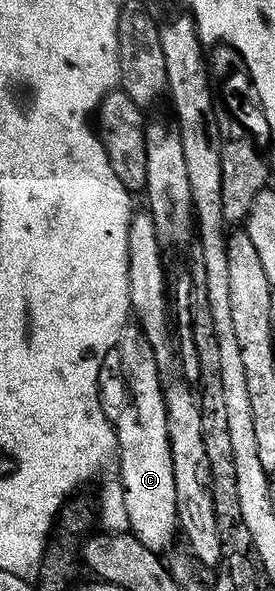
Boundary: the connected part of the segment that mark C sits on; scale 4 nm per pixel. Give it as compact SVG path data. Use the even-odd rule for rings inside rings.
M132 325L125 330L118 344L120 367L132 394L132 408L115 420L116 445L118 448L118 482L124 486L126 517L133 535L146 548L157 553L178 539L176 518L176 490L174 489L174 467L172 450L168 437L168 406L164 401L164 387L160 379L154 349L146 341L139 326Z

